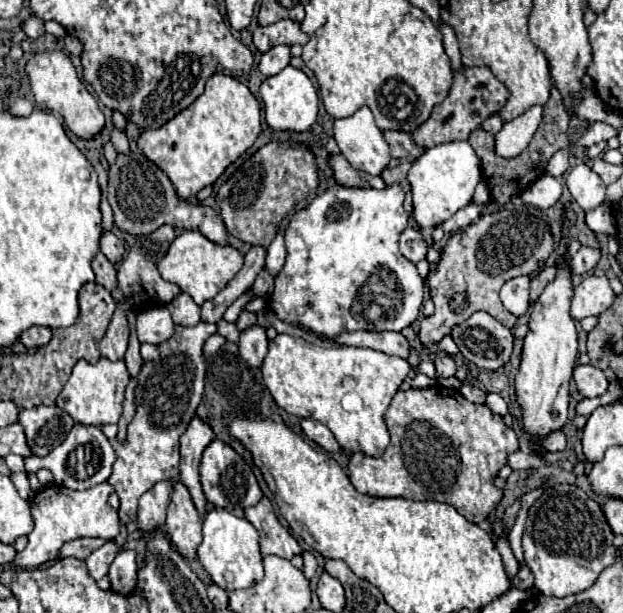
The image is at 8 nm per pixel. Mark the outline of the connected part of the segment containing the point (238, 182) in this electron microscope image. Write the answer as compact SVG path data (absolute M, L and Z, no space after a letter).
M271 141L263 145L257 153L253 153L219 189L215 195L217 209L223 217L223 223L227 231L251 245L269 247L273 235L273 229L295 209L295 205L303 199L307 199L311 193L315 193L319 187L319 173L317 173L317 159L305 145L293 145L289 141Z

